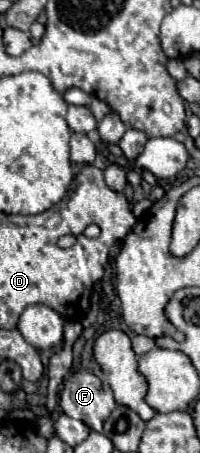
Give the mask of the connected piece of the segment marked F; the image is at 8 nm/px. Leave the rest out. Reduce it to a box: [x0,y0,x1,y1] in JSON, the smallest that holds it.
[59,370,117,432]

